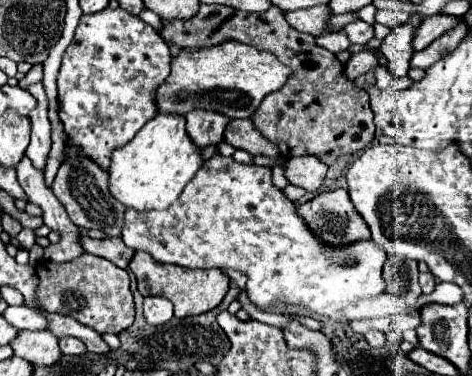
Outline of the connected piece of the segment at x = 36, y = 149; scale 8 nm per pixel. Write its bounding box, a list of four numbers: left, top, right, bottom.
[26,83,52,171]

